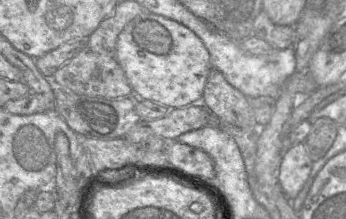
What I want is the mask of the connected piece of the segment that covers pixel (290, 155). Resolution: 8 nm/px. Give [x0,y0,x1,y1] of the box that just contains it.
[278,143,313,199]

